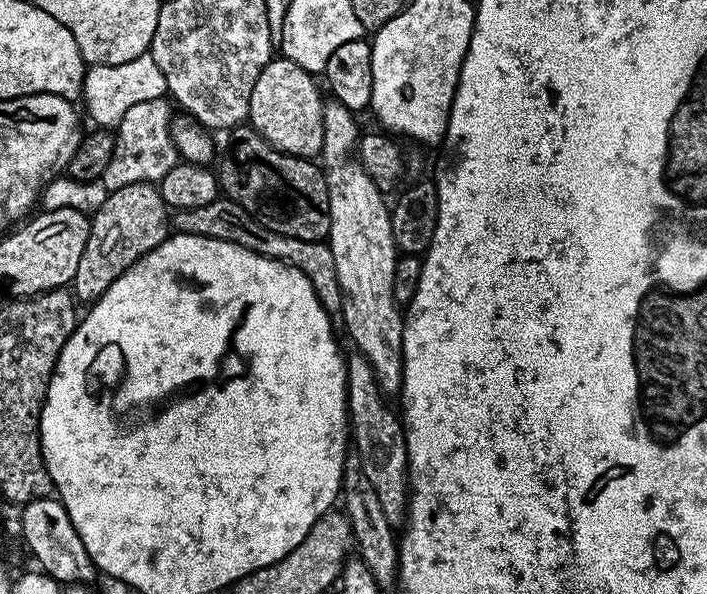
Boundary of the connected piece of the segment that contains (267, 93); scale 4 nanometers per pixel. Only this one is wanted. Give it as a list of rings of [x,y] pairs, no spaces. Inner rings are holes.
[[[273,58],[258,74],[254,90],[250,90],[247,123],[272,148],[291,156],[316,158],[324,147],[324,105],[316,89],[313,73],[293,60]]]

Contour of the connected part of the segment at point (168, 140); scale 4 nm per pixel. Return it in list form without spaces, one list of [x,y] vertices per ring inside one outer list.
[[[161,98],[150,102],[138,102],[138,106],[130,106],[130,110],[126,110],[122,122],[114,129],[114,154],[102,177],[109,192],[122,186],[134,186],[134,182],[156,184],[177,164],[178,153],[171,136],[174,117],[171,107],[173,108],[173,105],[167,99]]]

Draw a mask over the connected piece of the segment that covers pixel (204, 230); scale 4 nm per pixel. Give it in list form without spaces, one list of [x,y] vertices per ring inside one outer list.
[[[221,198],[209,202],[207,206],[198,206],[198,210],[173,211],[170,224],[177,233],[186,236],[205,236],[222,242],[230,242],[242,246],[259,256],[277,260],[283,264],[294,266],[310,278],[316,296],[329,316],[336,318],[344,311],[342,286],[338,286],[338,270],[334,266],[332,248],[324,240],[307,240],[306,238],[290,238],[290,234],[278,234],[278,230],[270,230],[270,226],[262,226],[262,222],[254,219],[238,202]]]

